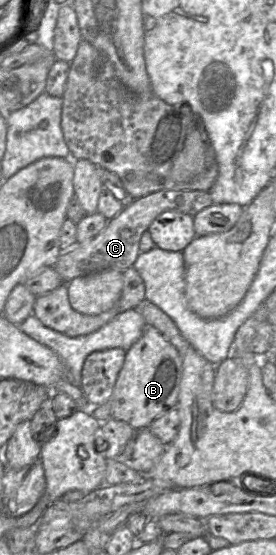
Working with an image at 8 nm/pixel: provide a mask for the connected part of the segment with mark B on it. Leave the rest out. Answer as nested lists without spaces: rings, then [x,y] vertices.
[[[146,324],[141,337],[125,352],[110,398],[111,418],[124,421],[135,430],[148,428],[155,418],[177,407],[181,377],[182,361],[176,348],[155,327]]]

